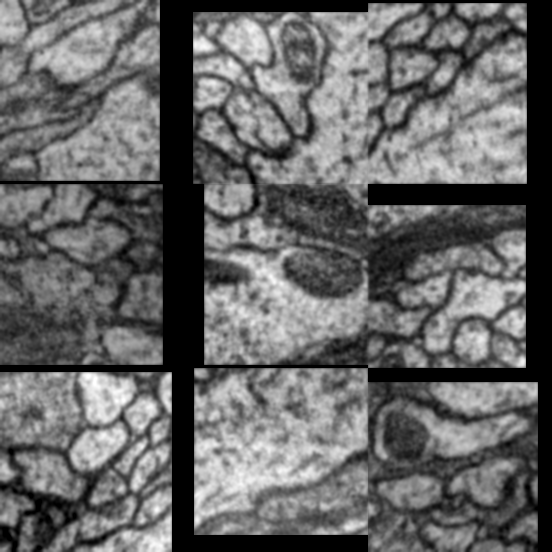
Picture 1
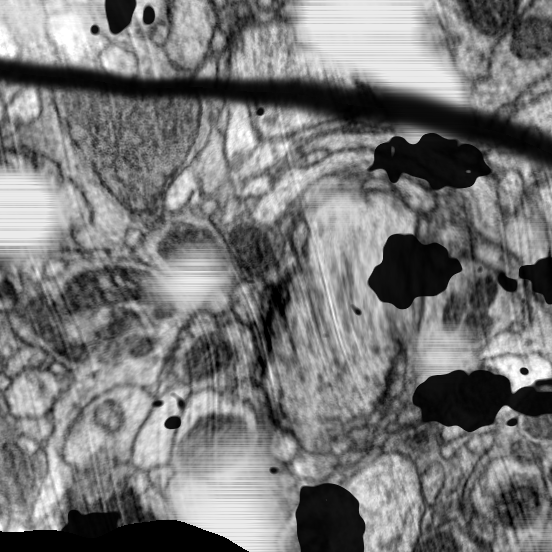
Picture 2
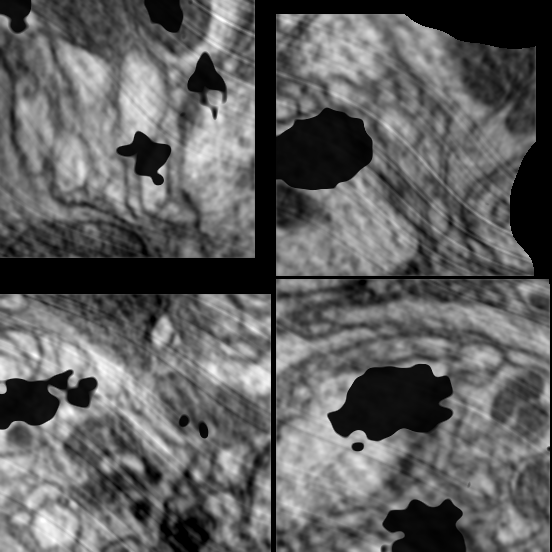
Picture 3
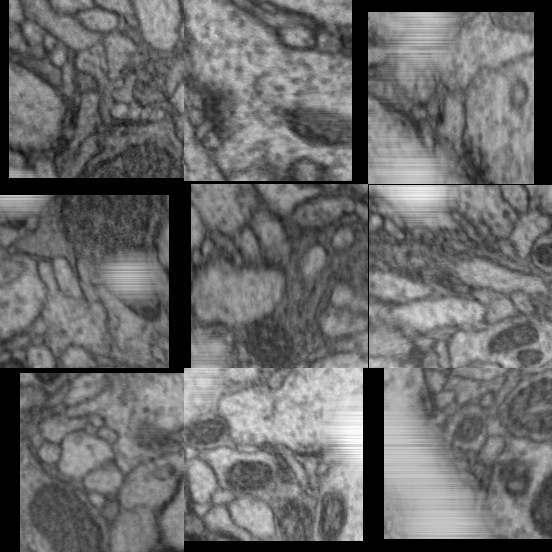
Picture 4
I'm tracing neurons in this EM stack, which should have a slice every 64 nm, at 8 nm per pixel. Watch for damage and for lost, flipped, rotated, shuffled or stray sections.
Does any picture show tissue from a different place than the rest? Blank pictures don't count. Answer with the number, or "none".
1

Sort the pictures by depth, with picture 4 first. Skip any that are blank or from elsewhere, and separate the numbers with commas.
4, 3, 2

